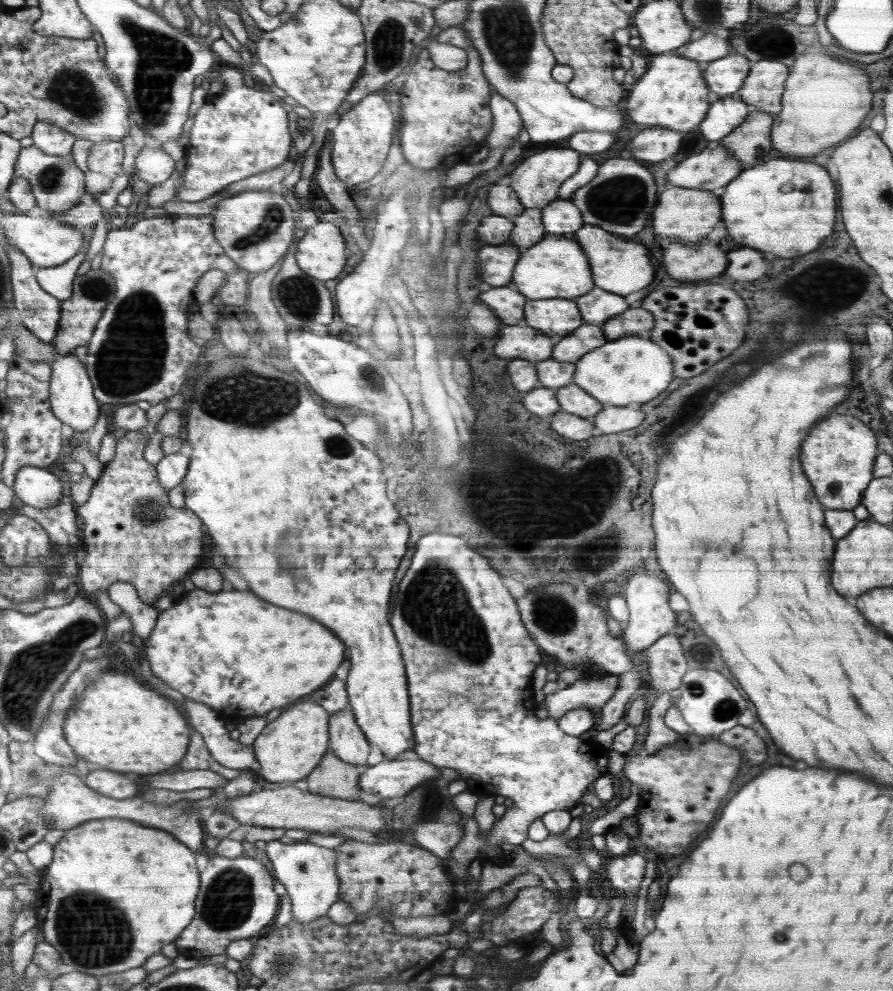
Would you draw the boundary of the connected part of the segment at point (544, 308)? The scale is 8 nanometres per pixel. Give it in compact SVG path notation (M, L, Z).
M528 299L524 305L522 323L550 337L565 336L584 324L579 308L572 299Z

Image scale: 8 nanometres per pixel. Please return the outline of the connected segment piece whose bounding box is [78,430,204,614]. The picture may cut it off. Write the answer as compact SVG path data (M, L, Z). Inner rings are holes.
M141 430L126 431L124 437L117 441L114 456L108 464L104 465L102 474L94 483L88 500L79 506L78 511L82 520L82 526L84 527L85 552L82 557L83 560L80 563L78 584L80 586L80 591L83 594L88 595L88 600L96 600L96 604L98 604L99 591L108 592L107 588L117 580L121 580L122 582L131 582L135 586L138 598L140 598L144 604L150 604L150 606L156 610L156 613L160 614L162 611L160 610L160 612L158 612L158 609L156 609L156 600L158 600L160 596L166 596L166 594L168 594L168 586L170 586L170 582L174 584L174 582L178 582L178 580L184 580L184 578L188 576L188 572L198 564L198 558L200 558L202 552L204 552L204 548L202 548L204 532L202 532L202 522L200 522L200 518L194 516L195 512L192 512L192 509L186 509L185 507L176 508L170 503L167 489L159 483L158 470L154 465L151 465L146 461L146 459L144 459L143 452L147 445L148 440L146 432L141 432Z

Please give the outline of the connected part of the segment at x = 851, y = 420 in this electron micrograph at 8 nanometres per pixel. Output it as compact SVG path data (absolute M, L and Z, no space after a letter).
M832 414L820 420L808 432L808 438L800 448L800 462L822 506L852 511L860 504L866 487L873 479L873 466L877 453L876 436L866 424L848 414L846 416Z

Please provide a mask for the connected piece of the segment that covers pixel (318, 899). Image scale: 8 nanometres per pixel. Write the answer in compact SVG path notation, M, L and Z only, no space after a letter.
M285 839L270 840L264 851L271 860L273 875L284 884L292 901L293 921L311 923L327 914L328 909L340 899L342 881L338 875L338 857L334 849L318 846L308 841L289 842Z

